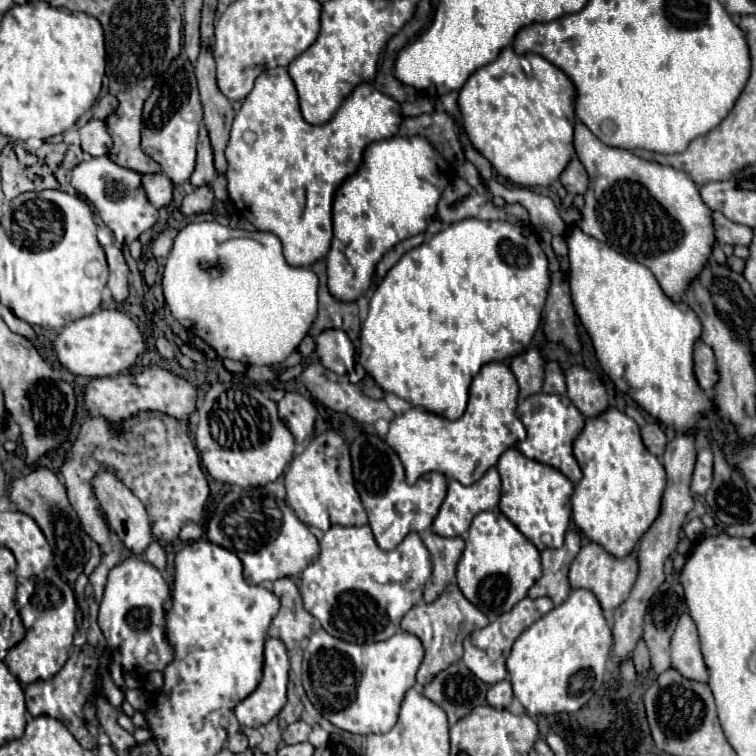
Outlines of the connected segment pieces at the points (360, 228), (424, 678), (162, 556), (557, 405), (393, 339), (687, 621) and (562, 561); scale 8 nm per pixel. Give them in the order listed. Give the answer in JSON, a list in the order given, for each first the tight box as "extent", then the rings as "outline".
[{"extent":[326,137,448,301],"outline":[[[392,137],[364,149],[360,169],[334,195],[334,237],[326,257],[328,289],[340,301],[354,301],[370,287],[376,263],[398,241],[422,233],[448,185],[448,163],[424,137]]]},{"extent":[402,583,488,687],"outline":[[[450,583],[444,593],[434,601],[434,603],[418,603],[414,605],[404,617],[402,617],[402,629],[416,635],[424,649],[426,649],[426,655],[424,655],[424,661],[418,669],[418,675],[416,675],[416,681],[424,687],[432,681],[432,677],[436,677],[436,673],[448,669],[448,665],[456,663],[460,657],[462,657],[462,641],[464,637],[474,631],[474,629],[482,629],[488,625],[488,617],[476,609],[464,595],[462,591],[458,589],[456,583]]]},{"extent":[146,541,166,571],"outline":[[[152,541],[150,543],[150,547],[146,549],[146,559],[152,565],[156,565],[160,571],[166,569],[166,553],[164,553],[164,549],[162,549],[162,545],[158,541]]]},{"extent":[516,393,584,483],"outline":[[[538,393],[528,399],[524,399],[516,415],[526,427],[526,439],[518,446],[520,452],[529,459],[536,460],[538,463],[550,465],[558,469],[562,475],[566,475],[572,483],[578,483],[582,477],[582,471],[574,459],[572,453],[572,443],[576,435],[584,427],[584,415],[576,409],[576,405],[566,397],[566,395],[550,395],[550,393]]]},{"extent":[360,219,550,419],"outline":[[[464,219],[458,223],[448,225],[440,233],[432,235],[430,241],[424,241],[422,245],[408,251],[384,277],[384,281],[376,287],[369,303],[368,317],[360,331],[360,365],[366,369],[366,373],[378,383],[378,387],[386,393],[394,393],[402,399],[406,399],[414,407],[424,407],[430,413],[444,415],[444,419],[460,419],[466,401],[468,401],[468,389],[474,379],[474,375],[480,371],[482,365],[490,361],[504,361],[516,353],[522,353],[524,347],[534,337],[534,331],[540,323],[540,313],[548,295],[550,287],[550,271],[548,271],[548,259],[540,247],[540,241],[536,239],[536,231],[524,229],[524,227],[512,227],[498,221],[480,221],[480,219]]]},{"extent":[672,613,708,681],"outline":[[[682,613],[672,635],[672,667],[686,679],[708,681],[708,671],[700,653],[696,625],[688,613]]]},{"extent":[528,531,580,605],"outline":[[[576,531],[566,533],[564,545],[560,549],[544,549],[542,551],[544,575],[532,585],[528,595],[532,599],[546,595],[554,601],[554,605],[564,603],[570,595],[568,569],[578,551],[580,551],[580,535]]]}]

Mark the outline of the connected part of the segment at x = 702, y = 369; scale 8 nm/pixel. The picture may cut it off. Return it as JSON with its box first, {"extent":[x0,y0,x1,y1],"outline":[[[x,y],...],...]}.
{"extent":[694,341,718,397],"outline":[[[702,341],[694,343],[694,375],[696,375],[698,385],[704,389],[704,393],[712,397],[718,375],[716,375],[716,365],[714,365],[714,353]]]}

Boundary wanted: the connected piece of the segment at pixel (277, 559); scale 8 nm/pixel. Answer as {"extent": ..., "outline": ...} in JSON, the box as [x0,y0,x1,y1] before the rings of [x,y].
{"extent":[206,487,320,585],"outline":[[[232,487],[216,505],[206,527],[206,537],[228,551],[232,549],[244,565],[244,577],[256,585],[298,575],[320,555],[318,539],[310,533],[308,525],[294,515],[284,499],[262,487]]]}

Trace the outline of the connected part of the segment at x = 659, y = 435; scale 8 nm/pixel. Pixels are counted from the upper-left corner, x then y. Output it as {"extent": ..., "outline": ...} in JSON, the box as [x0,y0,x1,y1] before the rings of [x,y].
{"extent":[642,423,666,457],"outline":[[[648,423],[642,429],[642,441],[648,447],[648,451],[656,457],[662,457],[664,447],[666,447],[666,433],[660,423]]]}

